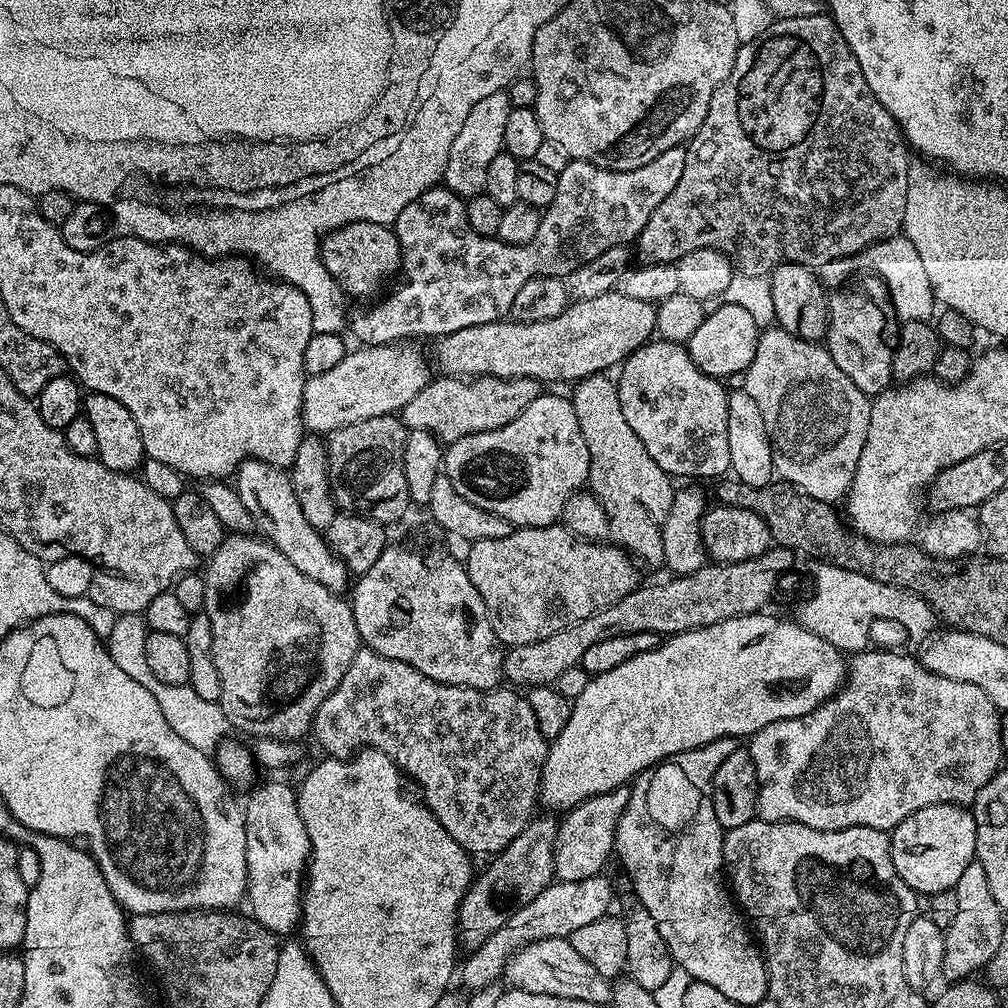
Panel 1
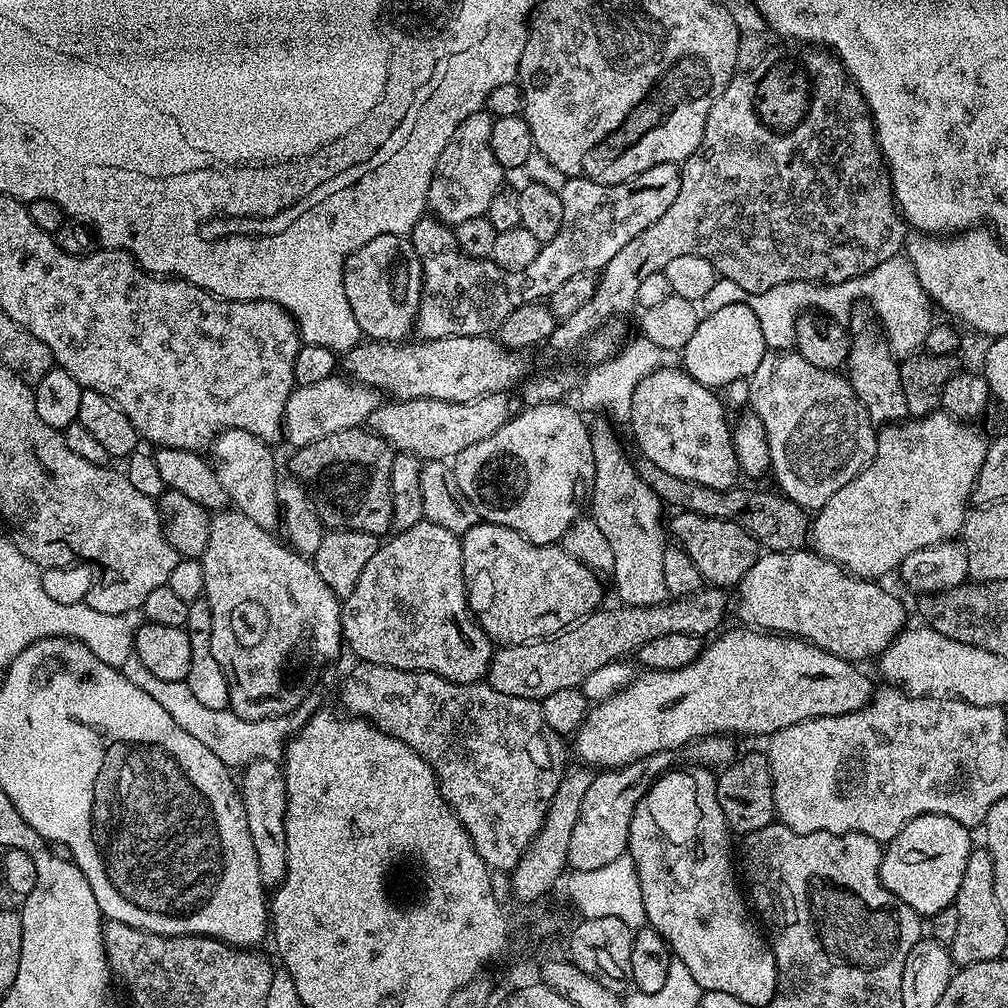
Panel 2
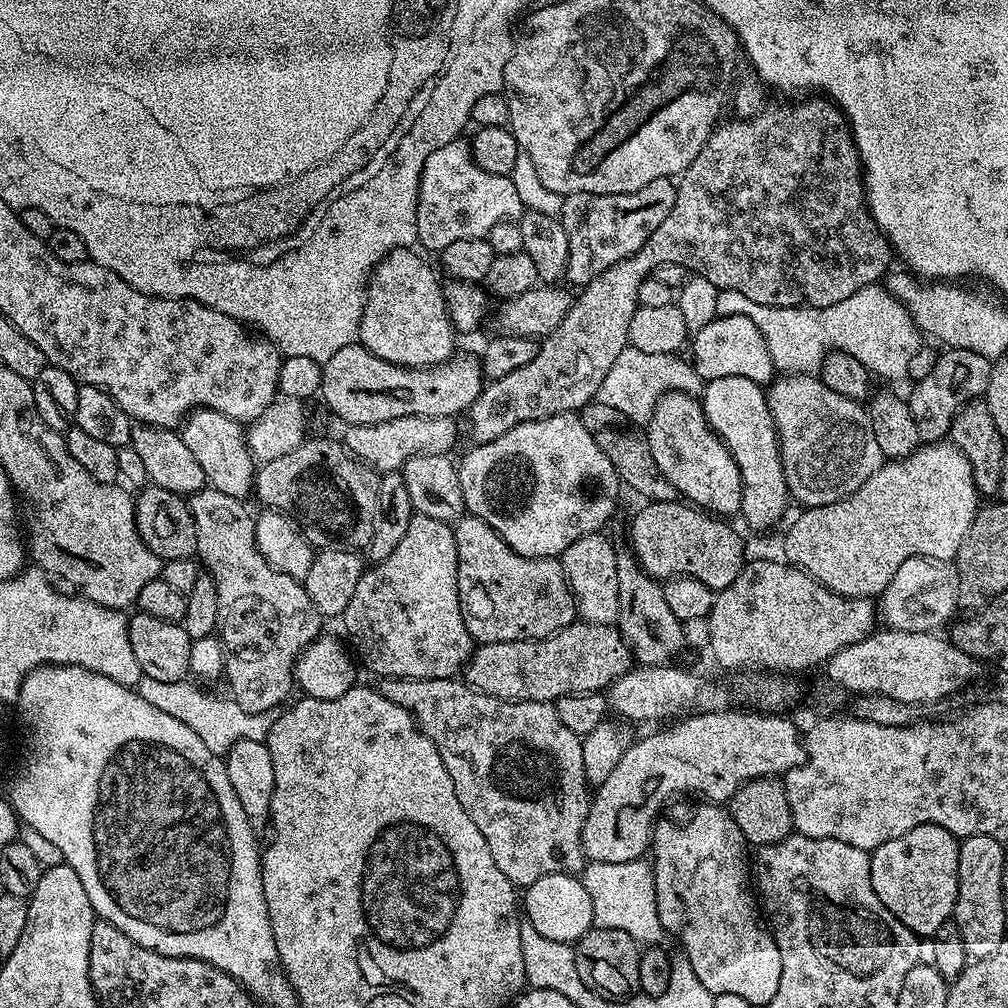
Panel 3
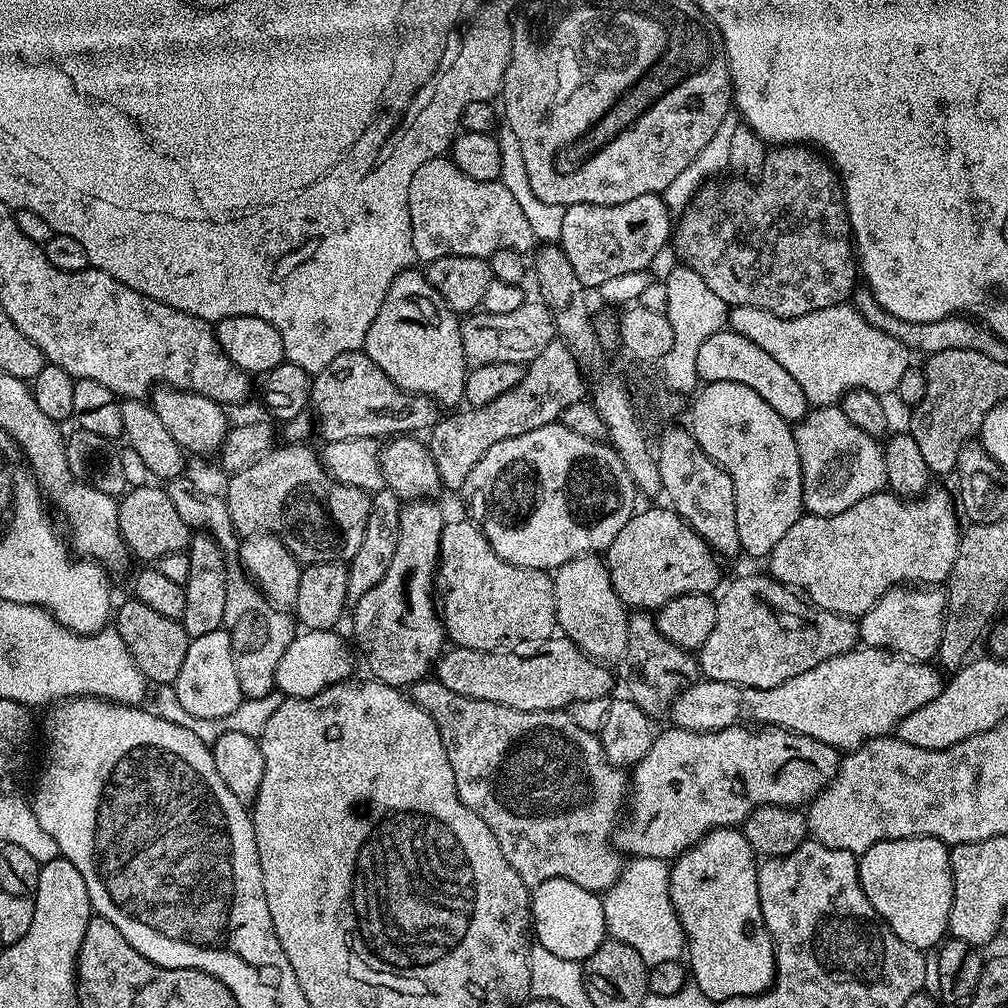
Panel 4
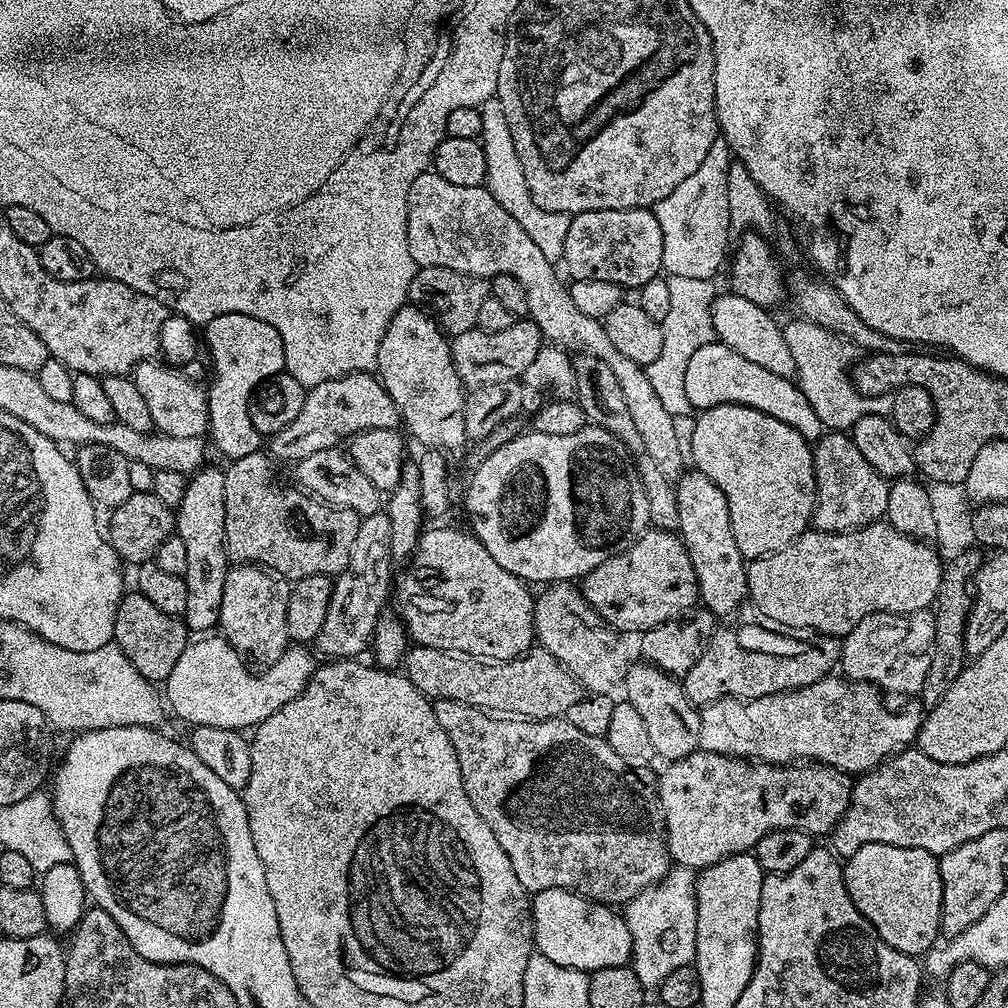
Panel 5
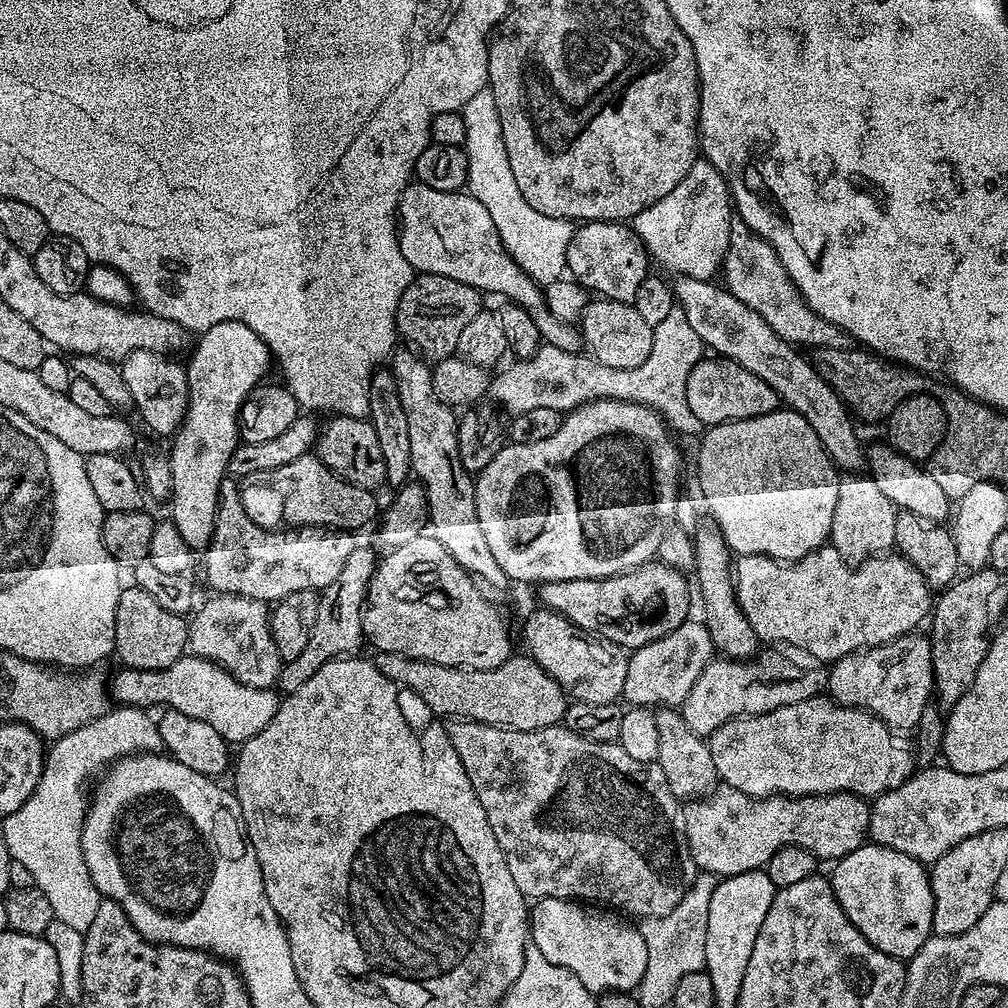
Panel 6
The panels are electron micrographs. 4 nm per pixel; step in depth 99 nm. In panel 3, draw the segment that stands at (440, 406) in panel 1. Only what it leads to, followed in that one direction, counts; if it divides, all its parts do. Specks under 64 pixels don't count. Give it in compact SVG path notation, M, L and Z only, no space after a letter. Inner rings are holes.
M407 416L406 418L390 418L388 422L377 424L350 424L343 430L342 443L357 460L367 464L368 467L376 469L377 473L398 472L403 469L407 460L422 454L438 454L447 456L456 444L456 423L450 416Z

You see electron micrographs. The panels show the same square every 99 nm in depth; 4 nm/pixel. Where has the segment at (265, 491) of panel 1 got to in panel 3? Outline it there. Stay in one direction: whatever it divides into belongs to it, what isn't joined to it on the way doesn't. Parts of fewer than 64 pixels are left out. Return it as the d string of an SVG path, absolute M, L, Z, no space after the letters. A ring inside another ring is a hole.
M198 408L189 412L178 431L182 442L186 442L187 448L190 449L190 454L194 454L198 466L202 466L204 479L211 487L239 500L253 495L258 464L252 459L245 429L239 422L209 408Z

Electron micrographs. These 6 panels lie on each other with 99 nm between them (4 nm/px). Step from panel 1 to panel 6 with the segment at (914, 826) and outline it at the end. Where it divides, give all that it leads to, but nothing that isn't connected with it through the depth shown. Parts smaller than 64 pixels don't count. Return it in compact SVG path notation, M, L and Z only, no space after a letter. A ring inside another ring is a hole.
M865 842L858 850L846 854L831 865L830 883L834 898L842 906L846 918L862 930L862 934L882 954L893 956L895 960L909 961L933 935L932 919L934 918L934 894L930 872L921 861L910 858L910 854L902 854L884 844Z

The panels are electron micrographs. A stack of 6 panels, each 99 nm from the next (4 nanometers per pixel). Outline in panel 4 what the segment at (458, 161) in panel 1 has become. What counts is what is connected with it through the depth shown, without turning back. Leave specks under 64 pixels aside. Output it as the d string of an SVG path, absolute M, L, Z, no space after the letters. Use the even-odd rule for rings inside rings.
M447 155L424 163L410 181L410 226L416 259L420 262L443 256L493 256L496 252L528 254L537 243L535 234L518 206L518 198L499 180L478 182L466 178Z

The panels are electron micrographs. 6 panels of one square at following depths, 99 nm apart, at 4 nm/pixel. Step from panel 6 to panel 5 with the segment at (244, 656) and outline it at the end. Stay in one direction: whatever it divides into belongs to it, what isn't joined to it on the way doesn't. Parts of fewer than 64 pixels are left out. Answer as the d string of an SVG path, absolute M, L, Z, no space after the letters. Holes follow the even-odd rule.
M246 563L229 567L226 574L226 587L222 590L222 610L218 625L224 639L249 661L257 660L260 666L278 662L278 658L282 658L282 654L290 647L286 630L286 605L290 603L291 589L292 584L283 576L277 576L275 572L261 565Z

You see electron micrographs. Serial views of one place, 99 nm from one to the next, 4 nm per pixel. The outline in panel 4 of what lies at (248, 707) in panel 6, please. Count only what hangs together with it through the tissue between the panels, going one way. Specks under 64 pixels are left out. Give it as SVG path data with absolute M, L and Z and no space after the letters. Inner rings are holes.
M224 628L189 639L186 662L182 662L182 670L174 687L178 702L182 702L182 706L196 718L223 720L224 717L234 714L234 710L238 710L245 694L240 688L234 666L232 637ZM300 630L292 637L286 654L282 654L282 662L278 662L276 667L276 688L283 692L285 697L293 700L310 698L353 675L353 649L349 641L344 641L338 633L336 630Z

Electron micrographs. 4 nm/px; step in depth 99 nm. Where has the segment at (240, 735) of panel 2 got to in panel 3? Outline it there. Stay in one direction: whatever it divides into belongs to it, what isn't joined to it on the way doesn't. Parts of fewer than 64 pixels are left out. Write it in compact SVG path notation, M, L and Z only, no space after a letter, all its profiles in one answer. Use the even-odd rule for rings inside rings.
M141 676L134 685L137 692L150 706L155 706L157 710L163 710L165 714L170 714L170 718L178 718L178 722L183 722L185 726L190 726L206 746L218 757L223 757L234 746L234 742L239 740L262 740L267 741L270 726L278 722L281 714L280 708L271 708L265 712L247 712L238 706L238 702L231 698L223 700L220 696L211 696L208 692L203 692L195 683L188 680L178 682L157 682L154 678Z

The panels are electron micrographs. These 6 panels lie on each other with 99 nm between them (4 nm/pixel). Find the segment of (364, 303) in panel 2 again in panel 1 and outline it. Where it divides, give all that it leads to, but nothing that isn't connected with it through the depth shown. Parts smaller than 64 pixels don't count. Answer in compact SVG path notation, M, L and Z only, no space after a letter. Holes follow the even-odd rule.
M354 222L327 233L320 242L320 257L345 297L357 296L364 302L388 280L388 272L399 273L400 243L389 225Z

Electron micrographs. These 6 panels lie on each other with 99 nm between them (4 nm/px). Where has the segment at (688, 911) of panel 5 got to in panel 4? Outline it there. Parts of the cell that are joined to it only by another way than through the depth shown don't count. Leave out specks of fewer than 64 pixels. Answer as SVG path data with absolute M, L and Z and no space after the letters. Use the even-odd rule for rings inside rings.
M641 856L629 859L621 867L620 877L603 893L602 899L607 935L613 940L626 942L626 946L634 946L644 964L674 962L685 955L682 922L670 902L669 861Z

